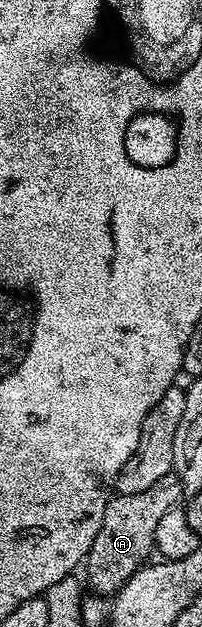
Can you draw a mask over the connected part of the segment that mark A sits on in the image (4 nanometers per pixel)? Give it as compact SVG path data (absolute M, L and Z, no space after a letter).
M176 472L163 474L147 490L139 494L114 495L103 510L103 526L95 534L95 542L83 561L83 573L89 583L88 591L106 598L112 597L150 559L155 552L155 530L163 514L178 507L183 500L183 489Z

